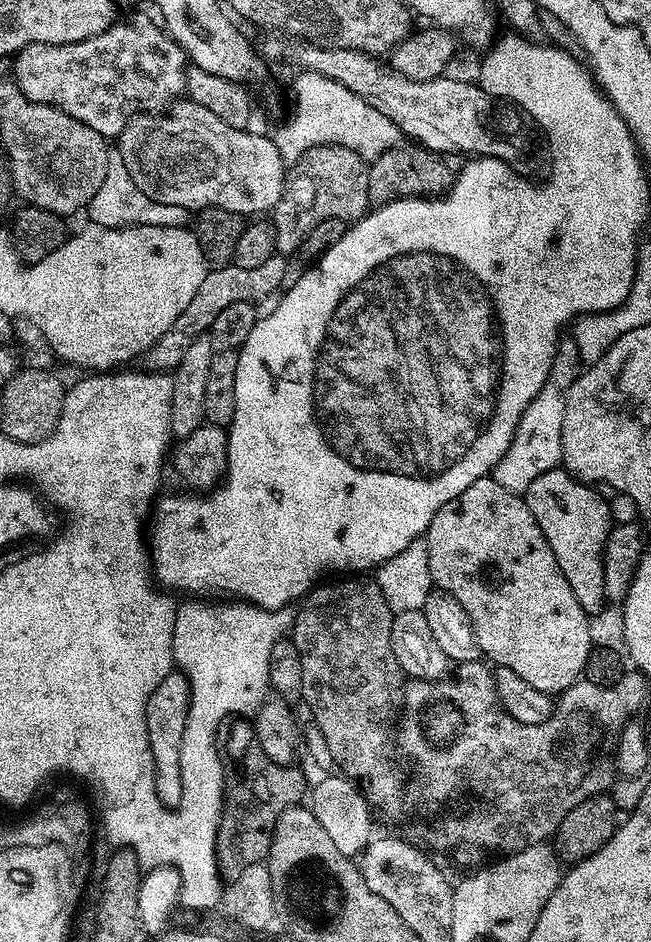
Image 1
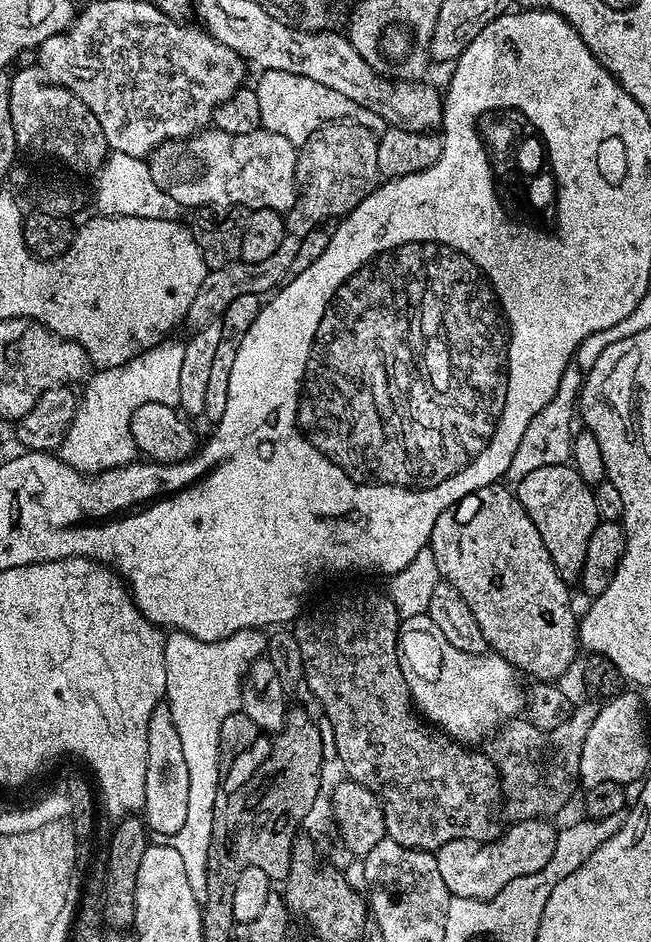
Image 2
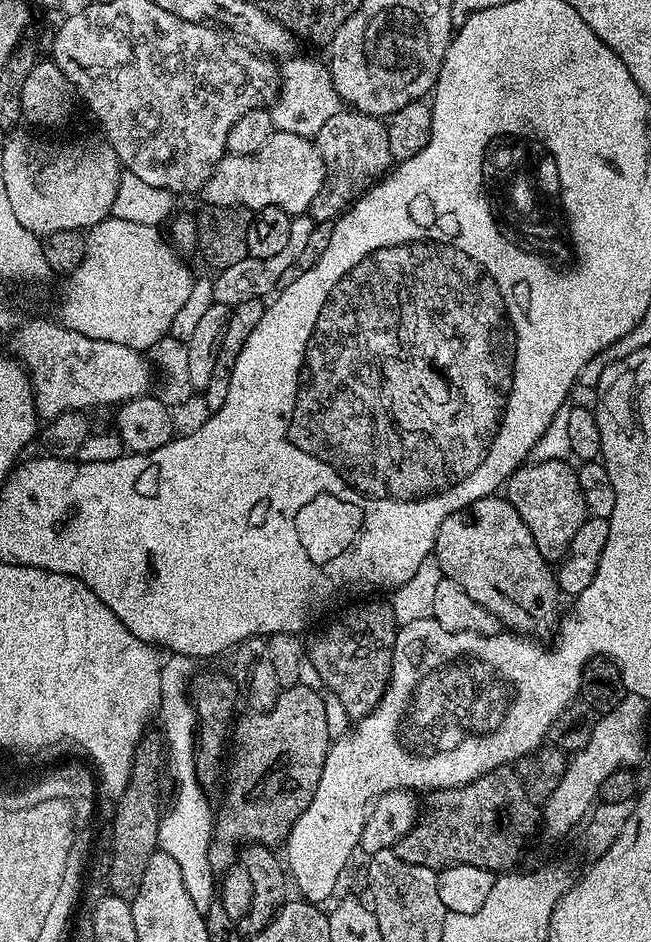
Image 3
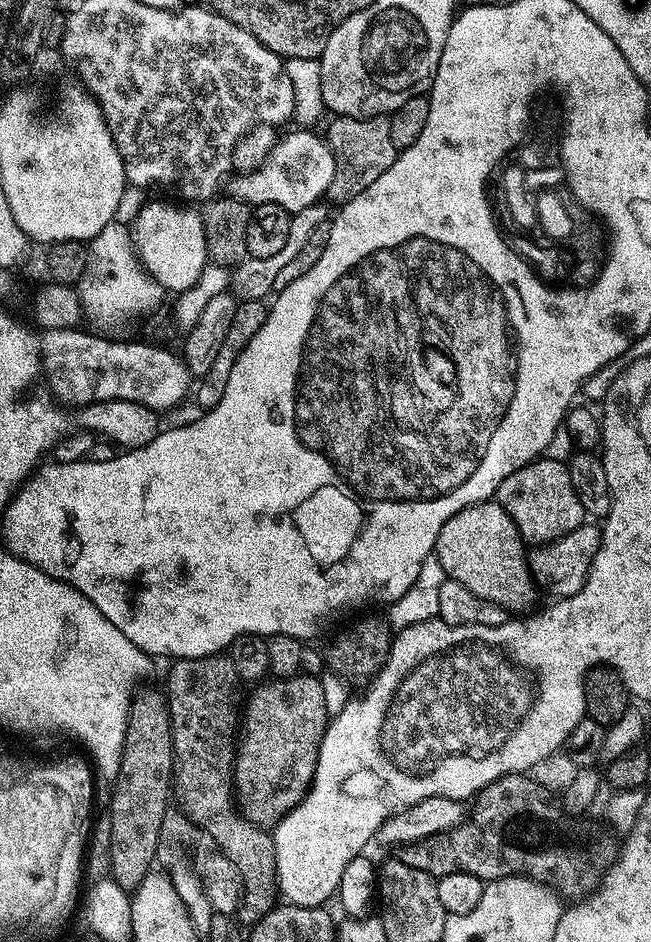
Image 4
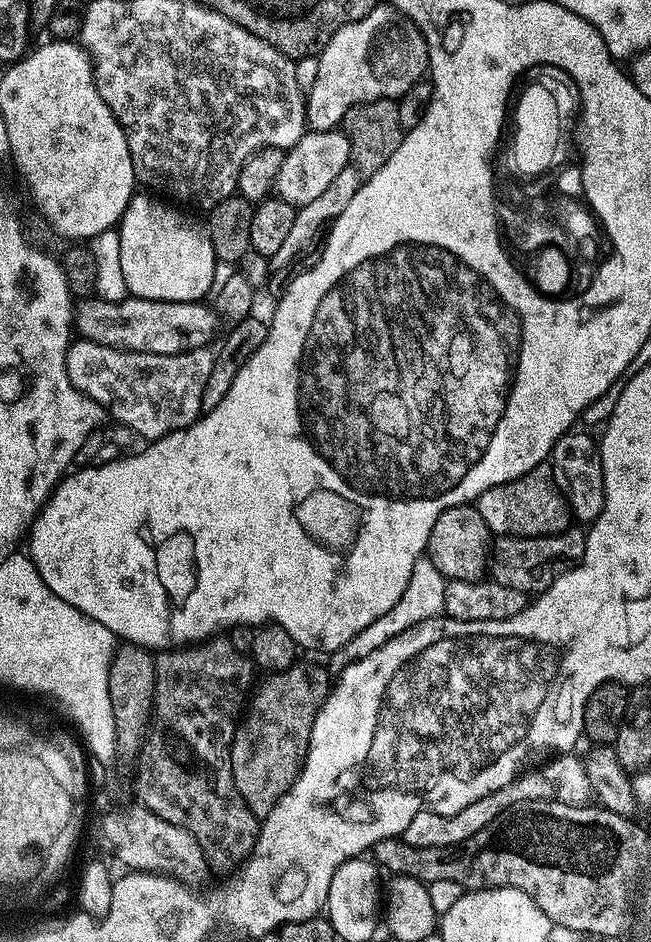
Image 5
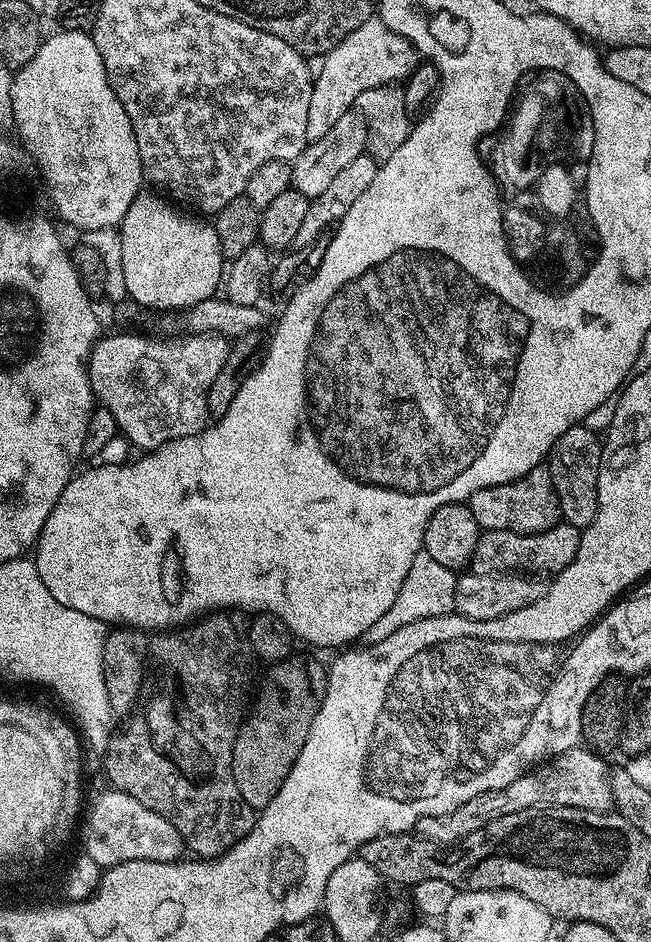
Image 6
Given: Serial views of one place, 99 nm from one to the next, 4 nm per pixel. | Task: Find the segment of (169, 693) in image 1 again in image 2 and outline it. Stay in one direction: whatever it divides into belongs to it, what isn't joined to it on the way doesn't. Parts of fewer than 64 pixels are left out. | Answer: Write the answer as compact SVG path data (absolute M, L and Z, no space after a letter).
M167 703L156 704L151 712L146 742L146 794L142 816L151 833L158 833L162 838L171 838L174 837L174 830L182 826L187 815L189 773L183 757L182 742L179 741L178 730L174 727Z

